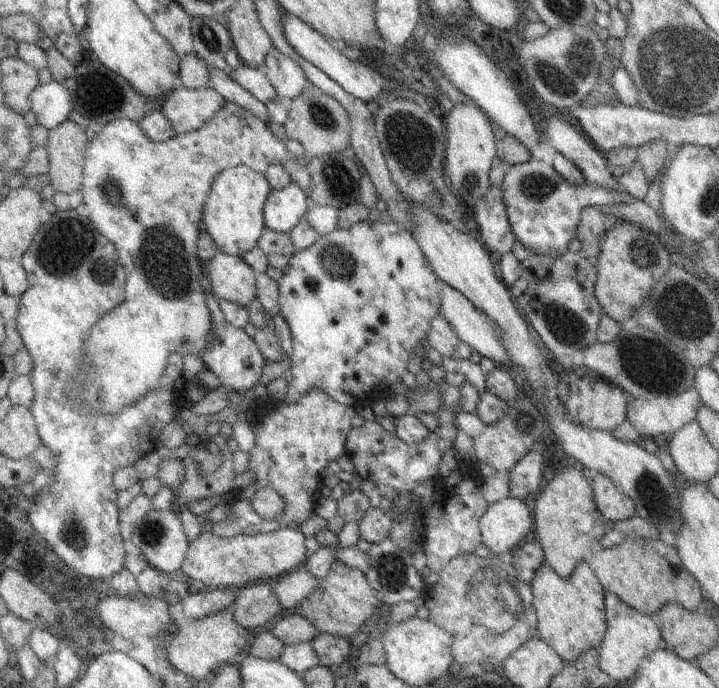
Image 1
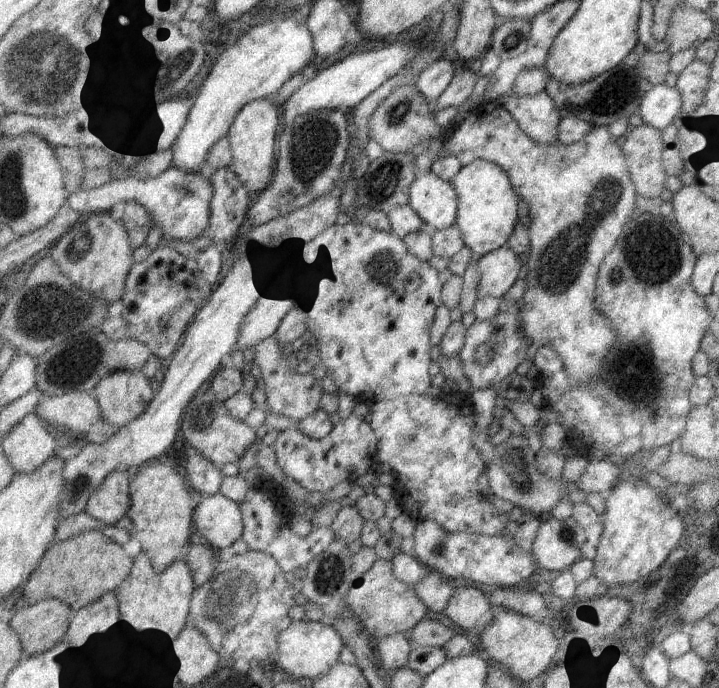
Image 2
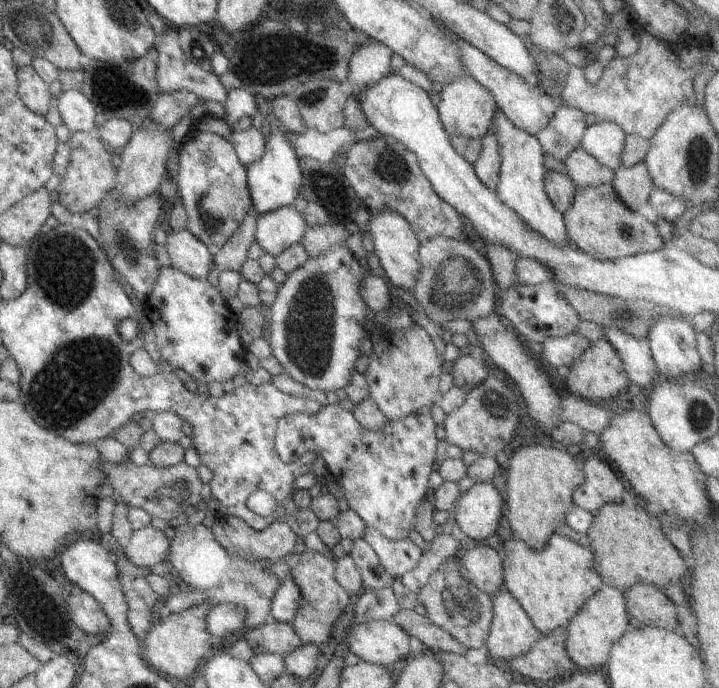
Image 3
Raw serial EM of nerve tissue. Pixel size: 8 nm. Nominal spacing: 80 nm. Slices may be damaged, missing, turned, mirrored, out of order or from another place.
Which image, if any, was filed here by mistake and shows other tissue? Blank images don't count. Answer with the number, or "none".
none

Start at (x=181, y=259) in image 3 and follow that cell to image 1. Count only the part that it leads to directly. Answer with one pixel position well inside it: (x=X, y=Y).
(x=232, y=279)

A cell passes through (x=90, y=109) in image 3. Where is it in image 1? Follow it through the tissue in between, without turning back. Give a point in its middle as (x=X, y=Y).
(x=50, y=104)

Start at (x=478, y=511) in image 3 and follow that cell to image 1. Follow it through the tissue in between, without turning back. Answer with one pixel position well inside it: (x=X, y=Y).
(x=504, y=523)

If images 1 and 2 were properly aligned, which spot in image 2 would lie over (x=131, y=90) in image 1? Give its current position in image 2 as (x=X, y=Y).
(x=587, y=90)

